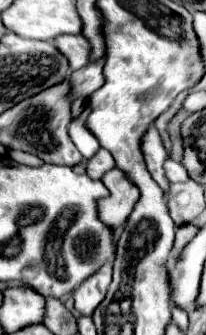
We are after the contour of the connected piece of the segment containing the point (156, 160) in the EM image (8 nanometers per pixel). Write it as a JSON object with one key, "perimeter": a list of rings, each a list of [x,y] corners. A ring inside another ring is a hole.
{"perimeter":[[[154,126],[148,128],[148,132],[142,138],[142,152],[146,158],[146,166],[148,172],[152,174],[152,178],[156,180],[156,184],[164,190],[164,194],[168,194],[170,182],[164,176],[164,160],[166,160],[166,150],[162,146],[162,138],[158,134],[158,130]]]}

